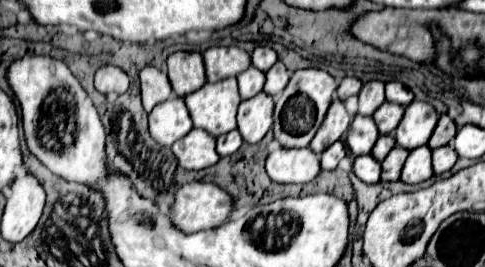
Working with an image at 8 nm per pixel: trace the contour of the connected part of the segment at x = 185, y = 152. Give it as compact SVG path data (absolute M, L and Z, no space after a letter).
M193 128L187 136L173 144L173 154L185 170L203 170L219 162L215 150L215 138L199 128Z

